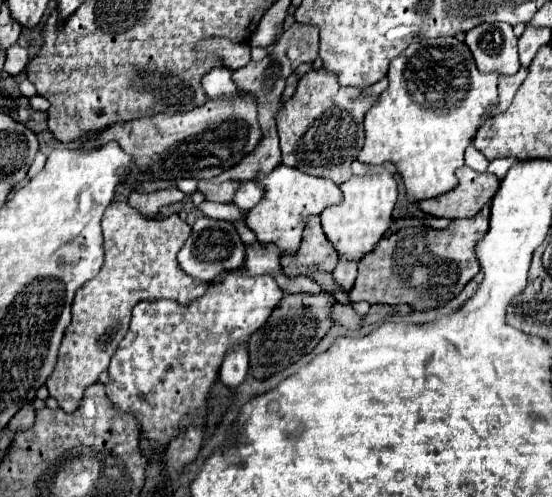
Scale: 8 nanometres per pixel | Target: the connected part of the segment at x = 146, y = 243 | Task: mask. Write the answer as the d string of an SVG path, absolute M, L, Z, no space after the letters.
M110 203L102 217L102 229L104 229L104 251L106 251L104 265L92 281L84 283L76 291L74 303L72 303L72 323L66 327L56 369L54 369L52 377L46 381L50 397L54 397L66 413L74 413L78 409L84 389L88 385L96 383L98 375L108 369L118 343L124 339L124 335L128 331L130 315L132 315L132 309L136 303L156 301L156 299L174 299L174 301L186 305L206 293L206 283L188 277L178 267L176 253L182 249L184 241L190 235L188 223L182 221L178 215L170 215L166 219L148 219L142 213L138 213L134 207L130 207L128 203Z

